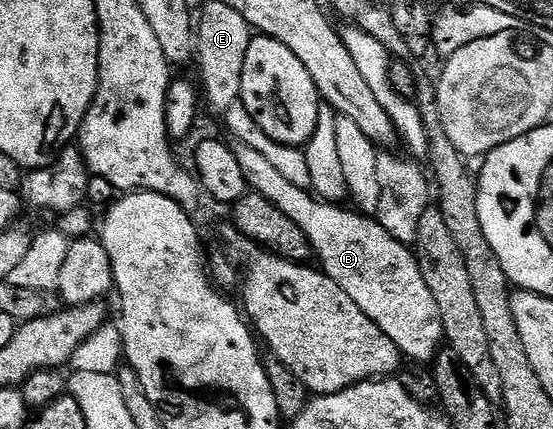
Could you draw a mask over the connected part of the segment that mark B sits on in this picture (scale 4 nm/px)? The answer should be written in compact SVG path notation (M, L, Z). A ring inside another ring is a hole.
M239 142L233 144L233 149L236 161L240 163L240 173L244 173L246 178L247 188L253 194L270 201L280 213L284 213L284 217L288 217L288 221L300 228L310 243L313 258L322 262L319 263L320 270L332 281L336 281L336 285L340 285L340 289L344 289L344 293L348 293L348 297L352 297L356 305L360 305L362 312L398 346L407 360L418 365L429 364L443 346L444 336L440 309L436 309L436 300L432 298L428 285L424 285L424 277L418 268L415 252L407 244L396 241L392 233L388 233L379 225L377 218L367 217L354 209L345 211L345 206L322 202L309 190L292 185L256 149Z

